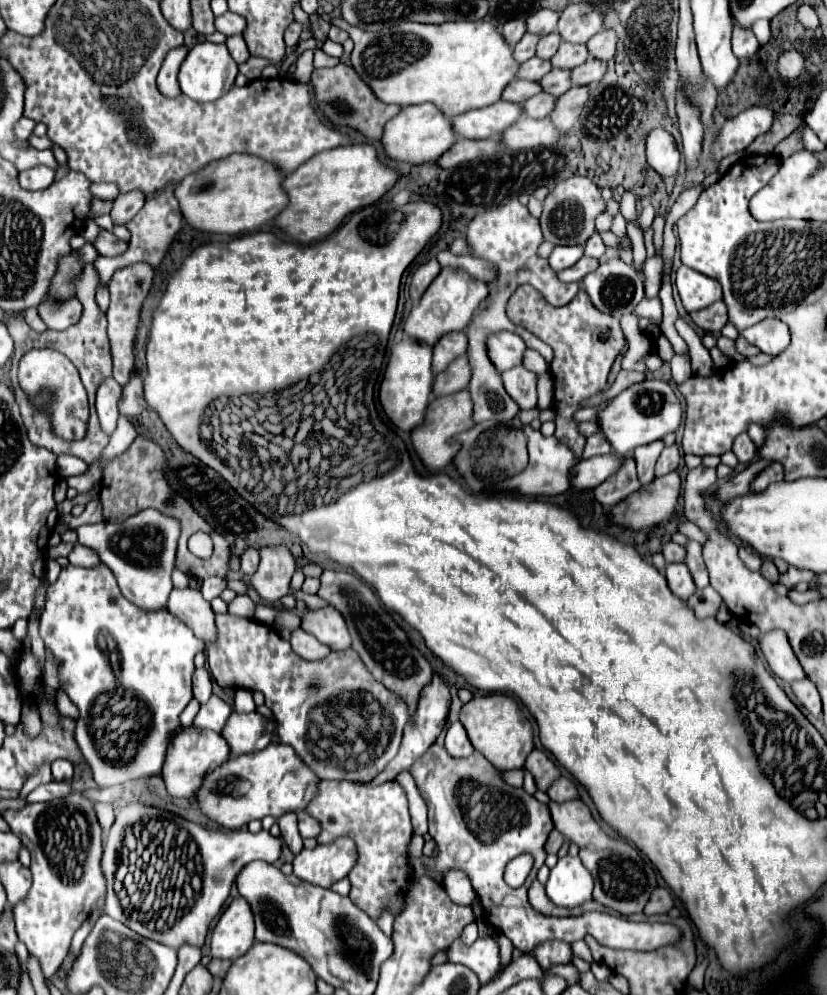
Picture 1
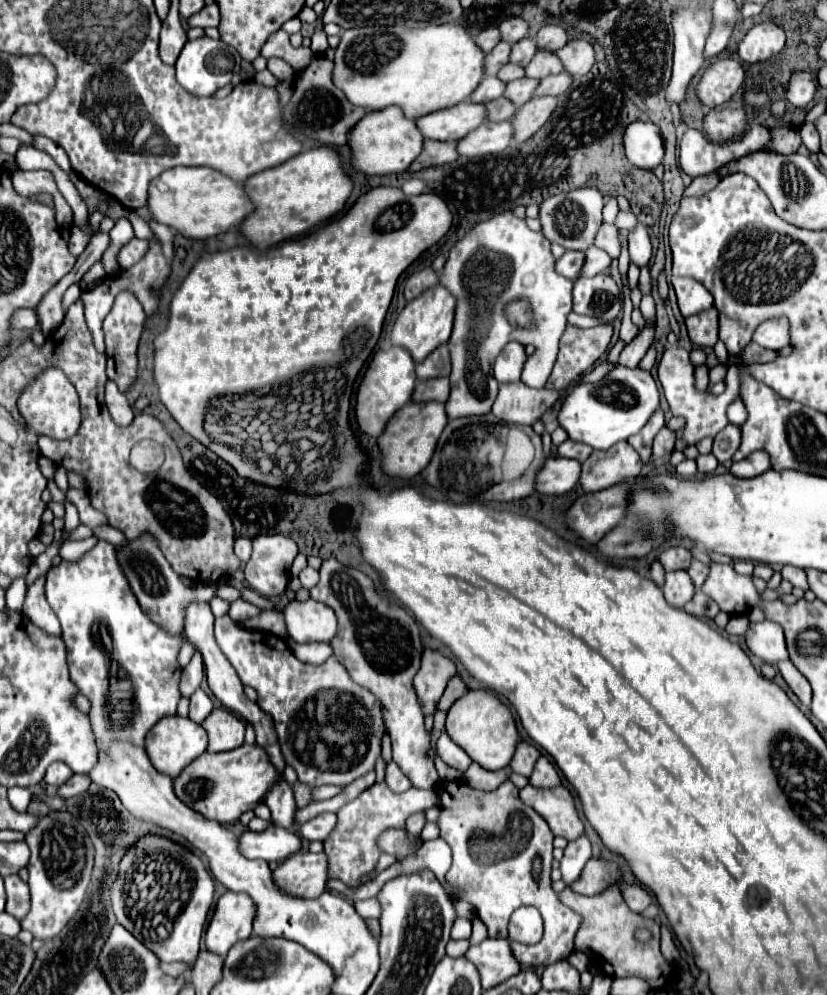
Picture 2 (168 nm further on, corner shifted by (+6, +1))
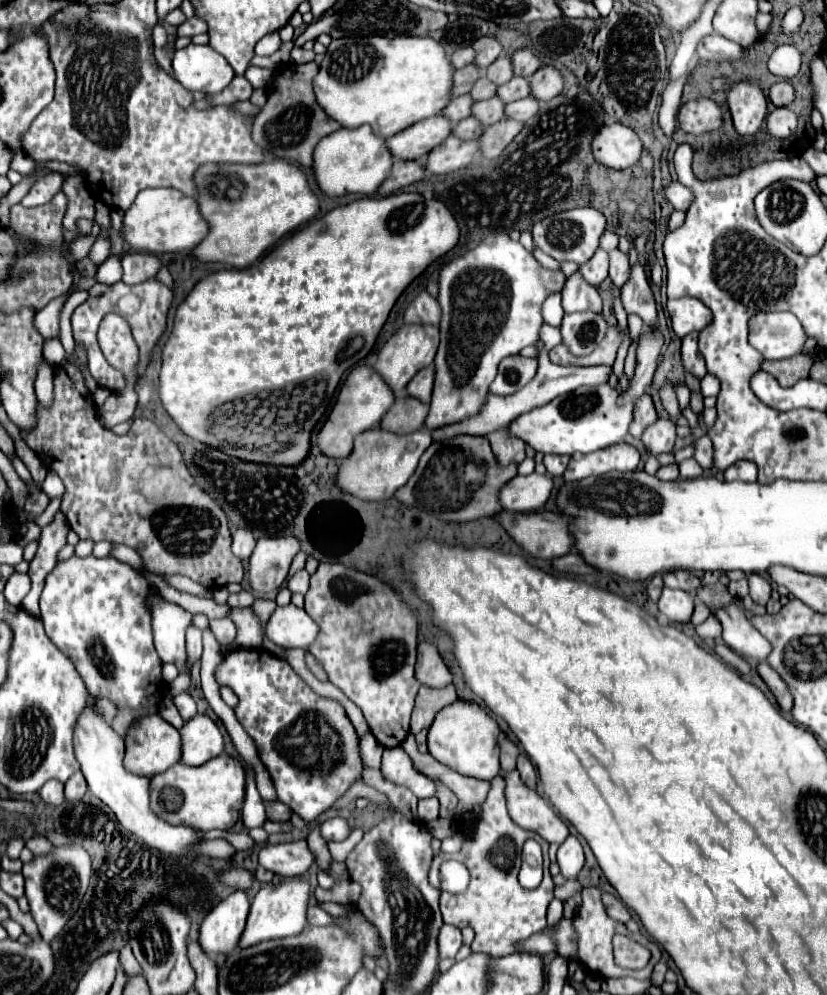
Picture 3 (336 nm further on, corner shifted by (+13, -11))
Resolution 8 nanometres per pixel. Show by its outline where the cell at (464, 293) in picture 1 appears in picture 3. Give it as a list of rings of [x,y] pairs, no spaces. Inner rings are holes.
[[[402,325],[386,343],[384,347],[378,351],[378,359],[376,363],[372,365],[374,371],[378,375],[382,375],[382,379],[386,381],[386,385],[398,393],[402,391],[408,381],[424,367],[428,367],[432,361],[434,361],[434,355],[436,355],[436,349],[438,349],[438,343],[440,343],[440,333],[438,333],[438,327],[434,325]]]

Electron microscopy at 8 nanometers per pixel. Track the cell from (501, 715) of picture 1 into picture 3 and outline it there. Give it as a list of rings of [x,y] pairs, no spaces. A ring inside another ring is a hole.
[[[458,699],[436,713],[428,731],[428,753],[438,763],[444,763],[460,775],[490,781],[492,777],[500,775],[498,733],[500,727],[480,705]]]

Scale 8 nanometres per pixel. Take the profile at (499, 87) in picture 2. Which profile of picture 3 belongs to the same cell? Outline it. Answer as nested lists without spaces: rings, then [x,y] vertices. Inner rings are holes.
[[[462,95],[462,97],[452,99],[452,101],[442,109],[442,115],[444,115],[446,119],[450,119],[452,123],[458,123],[460,119],[470,117],[470,107],[472,107],[472,99],[470,99],[468,95]]]

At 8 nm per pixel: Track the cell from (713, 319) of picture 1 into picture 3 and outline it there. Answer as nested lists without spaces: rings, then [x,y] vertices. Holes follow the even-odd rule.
[[[698,333],[686,335],[682,339],[682,363],[684,363],[684,369],[698,379],[702,379],[708,373],[706,365],[702,363],[702,355],[698,351]]]

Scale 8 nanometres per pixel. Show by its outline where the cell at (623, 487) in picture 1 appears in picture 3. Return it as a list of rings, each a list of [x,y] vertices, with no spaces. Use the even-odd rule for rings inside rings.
[[[614,443],[614,445],[604,447],[600,451],[594,451],[594,453],[578,453],[574,457],[570,457],[568,469],[564,471],[564,479],[566,481],[578,481],[578,479],[584,479],[584,477],[590,477],[590,475],[602,475],[602,473],[608,473],[608,471],[634,471],[638,461],[640,461],[640,453],[632,445]]]

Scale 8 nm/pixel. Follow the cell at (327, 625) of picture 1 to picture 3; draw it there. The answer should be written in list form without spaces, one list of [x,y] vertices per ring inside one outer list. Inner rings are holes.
[[[292,603],[276,607],[276,611],[270,615],[266,623],[266,637],[284,649],[294,647],[308,649],[316,635],[318,635],[316,623],[304,609]]]

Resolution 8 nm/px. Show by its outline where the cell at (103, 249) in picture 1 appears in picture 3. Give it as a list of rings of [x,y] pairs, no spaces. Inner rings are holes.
[[[128,253],[122,257],[122,267],[124,267],[122,281],[126,285],[138,285],[148,279],[154,279],[162,263],[158,261],[156,255],[150,253]]]

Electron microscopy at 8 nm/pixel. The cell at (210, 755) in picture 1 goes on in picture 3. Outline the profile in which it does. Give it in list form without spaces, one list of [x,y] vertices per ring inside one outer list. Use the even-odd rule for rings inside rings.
[[[158,713],[136,719],[134,727],[128,729],[124,743],[126,743],[124,767],[128,771],[132,771],[134,775],[140,775],[140,777],[154,777],[154,775],[170,769],[172,765],[176,765],[180,761],[180,735]]]

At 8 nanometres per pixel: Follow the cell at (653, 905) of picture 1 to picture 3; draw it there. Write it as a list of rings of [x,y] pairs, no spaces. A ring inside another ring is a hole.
[[[602,893],[602,903],[604,903],[604,907],[612,919],[616,919],[620,923],[626,923],[630,919],[628,907],[618,897],[614,897],[612,893]]]

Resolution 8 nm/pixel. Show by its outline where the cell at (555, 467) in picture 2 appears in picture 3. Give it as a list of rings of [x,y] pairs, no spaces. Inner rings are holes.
[[[538,473],[526,477],[516,475],[500,489],[498,501],[506,511],[528,513],[540,509],[550,497],[550,493],[552,493],[552,477]]]

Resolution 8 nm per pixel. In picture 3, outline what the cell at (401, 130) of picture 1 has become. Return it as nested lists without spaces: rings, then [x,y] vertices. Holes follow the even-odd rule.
[[[368,125],[358,129],[338,129],[326,135],[314,149],[314,179],[320,191],[328,197],[342,197],[350,193],[372,195],[390,173],[394,157],[386,151],[384,139],[376,139]]]

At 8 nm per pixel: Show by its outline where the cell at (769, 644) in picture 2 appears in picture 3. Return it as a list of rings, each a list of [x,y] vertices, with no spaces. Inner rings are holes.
[[[730,603],[714,611],[714,615],[722,623],[722,639],[732,651],[752,663],[760,663],[768,657],[770,643],[752,627],[738,603]]]

